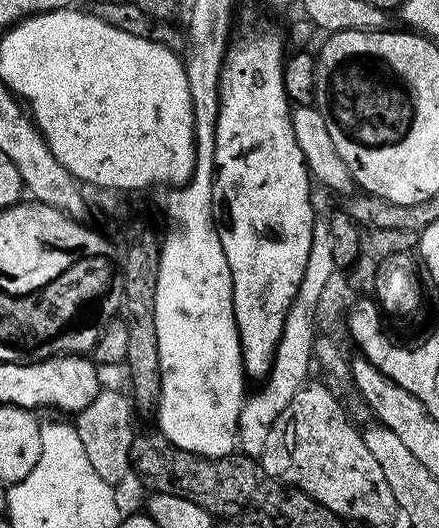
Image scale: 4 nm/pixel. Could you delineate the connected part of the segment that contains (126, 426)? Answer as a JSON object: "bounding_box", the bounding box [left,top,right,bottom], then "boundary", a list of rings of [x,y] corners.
{"bounding_box":[76,389,136,484],"boundary":[[[99,389],[96,400],[88,404],[88,408],[77,411],[78,426],[76,422],[76,433],[80,444],[88,454],[89,463],[96,470],[97,475],[111,484],[118,484],[118,481],[132,470],[130,460],[130,449],[136,437],[134,430],[134,418],[136,411],[131,399],[126,398],[118,390]]]}

